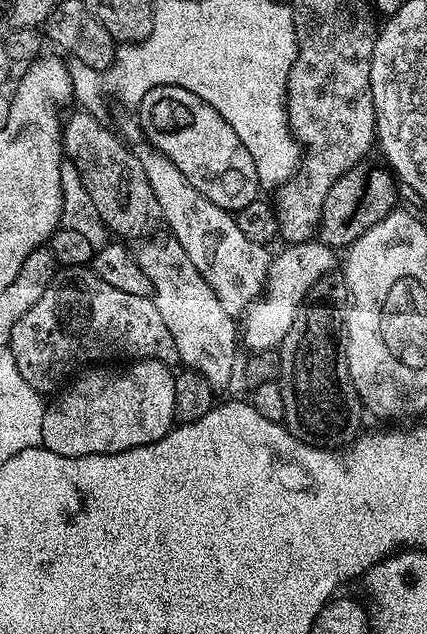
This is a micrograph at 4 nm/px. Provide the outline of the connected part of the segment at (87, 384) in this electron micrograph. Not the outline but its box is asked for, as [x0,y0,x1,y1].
[42,360,176,456]

